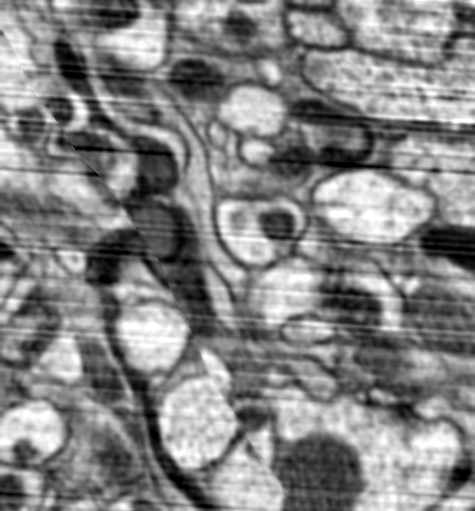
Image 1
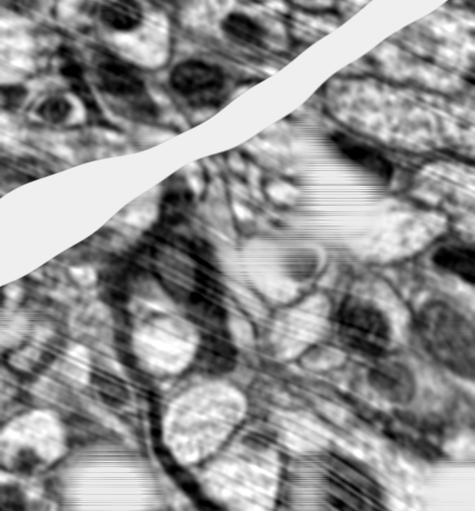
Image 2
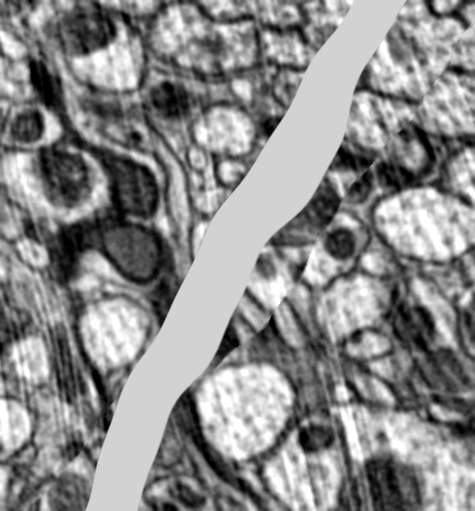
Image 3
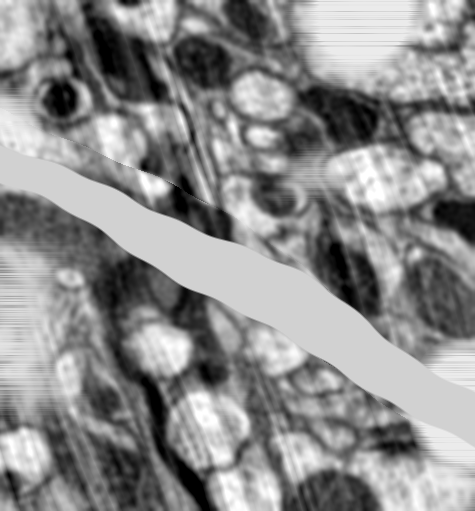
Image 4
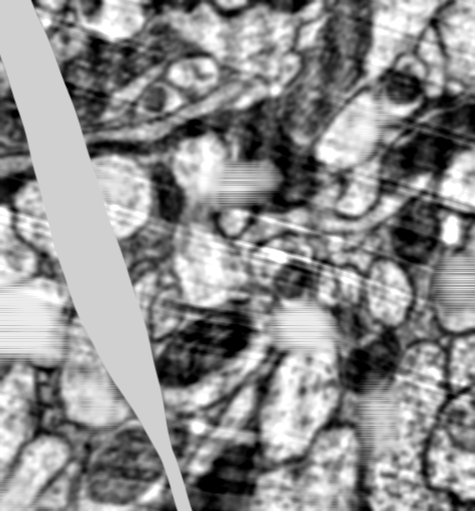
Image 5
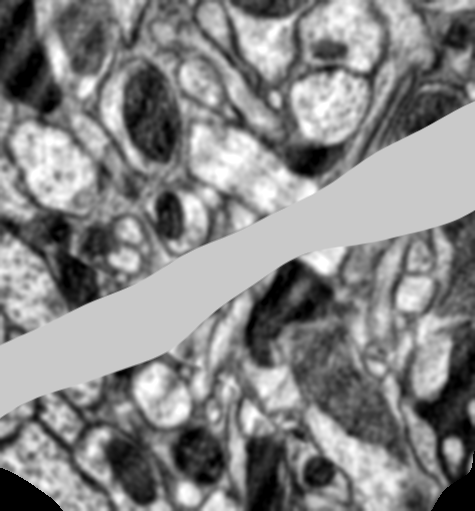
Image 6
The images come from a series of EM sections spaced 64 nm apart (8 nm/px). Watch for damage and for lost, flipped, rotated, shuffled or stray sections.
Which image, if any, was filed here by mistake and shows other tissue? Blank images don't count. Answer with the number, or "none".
none

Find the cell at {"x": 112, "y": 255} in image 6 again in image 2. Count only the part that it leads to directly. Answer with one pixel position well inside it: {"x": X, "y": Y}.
{"x": 285, "y": 194}

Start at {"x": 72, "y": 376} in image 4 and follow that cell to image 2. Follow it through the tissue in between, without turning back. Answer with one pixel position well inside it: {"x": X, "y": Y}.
{"x": 74, "y": 369}

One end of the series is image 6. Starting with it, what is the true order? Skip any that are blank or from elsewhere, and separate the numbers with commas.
6, 5, 4, 2, 1, 3

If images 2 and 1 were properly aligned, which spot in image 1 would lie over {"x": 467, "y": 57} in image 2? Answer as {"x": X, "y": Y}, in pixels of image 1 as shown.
{"x": 448, "y": 27}

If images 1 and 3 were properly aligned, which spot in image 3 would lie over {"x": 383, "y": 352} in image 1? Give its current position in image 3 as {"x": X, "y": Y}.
{"x": 438, "y": 365}

